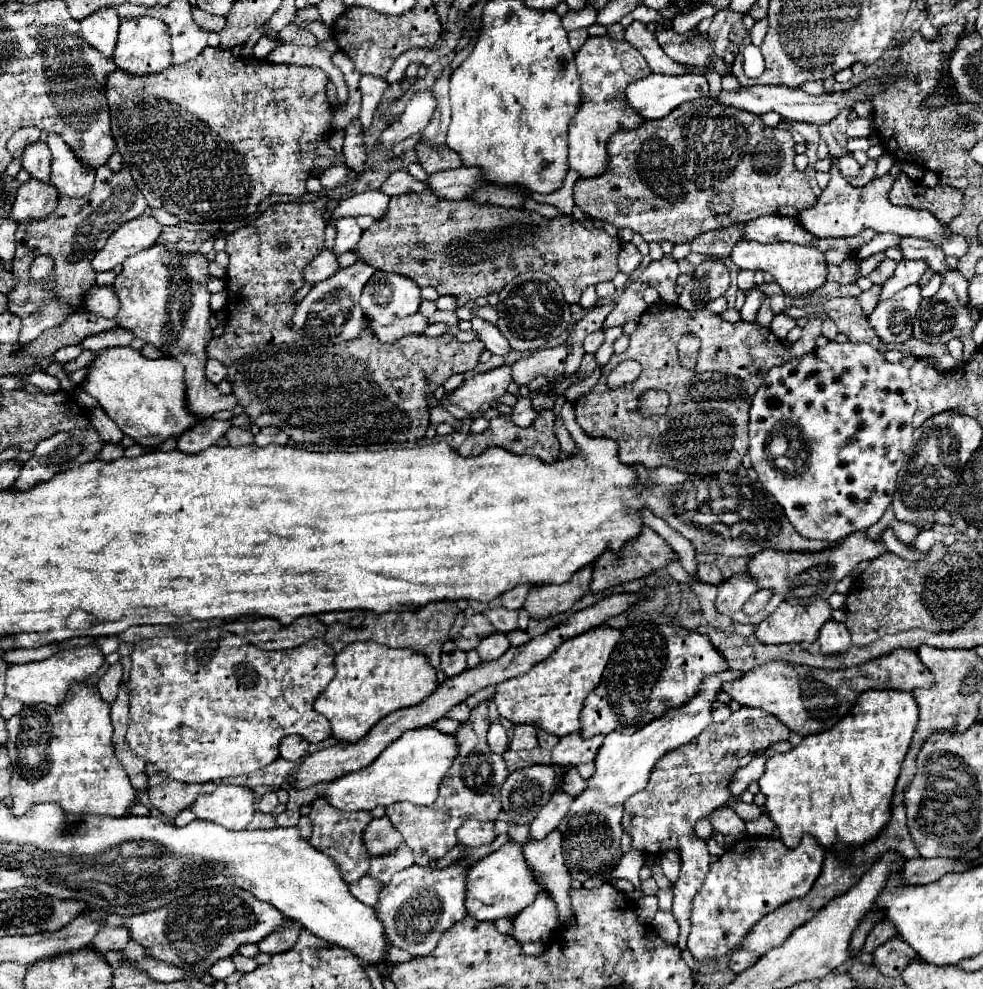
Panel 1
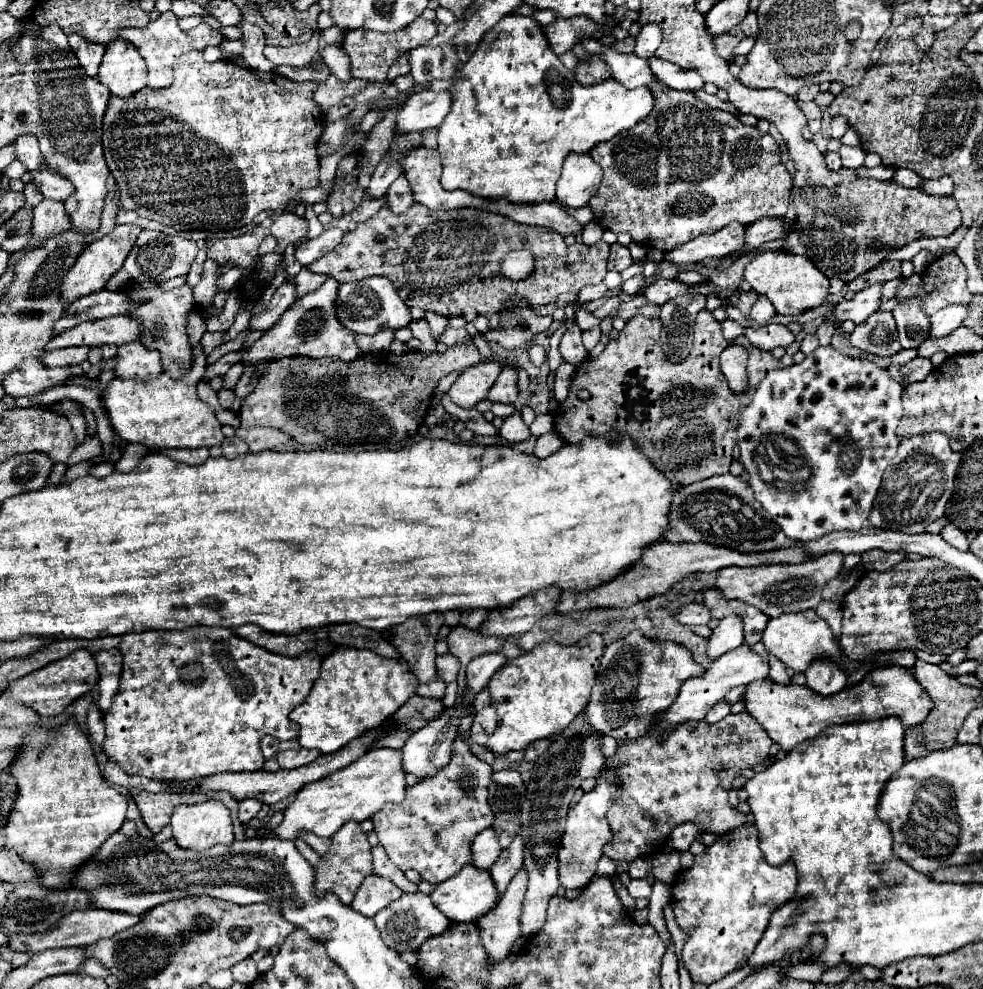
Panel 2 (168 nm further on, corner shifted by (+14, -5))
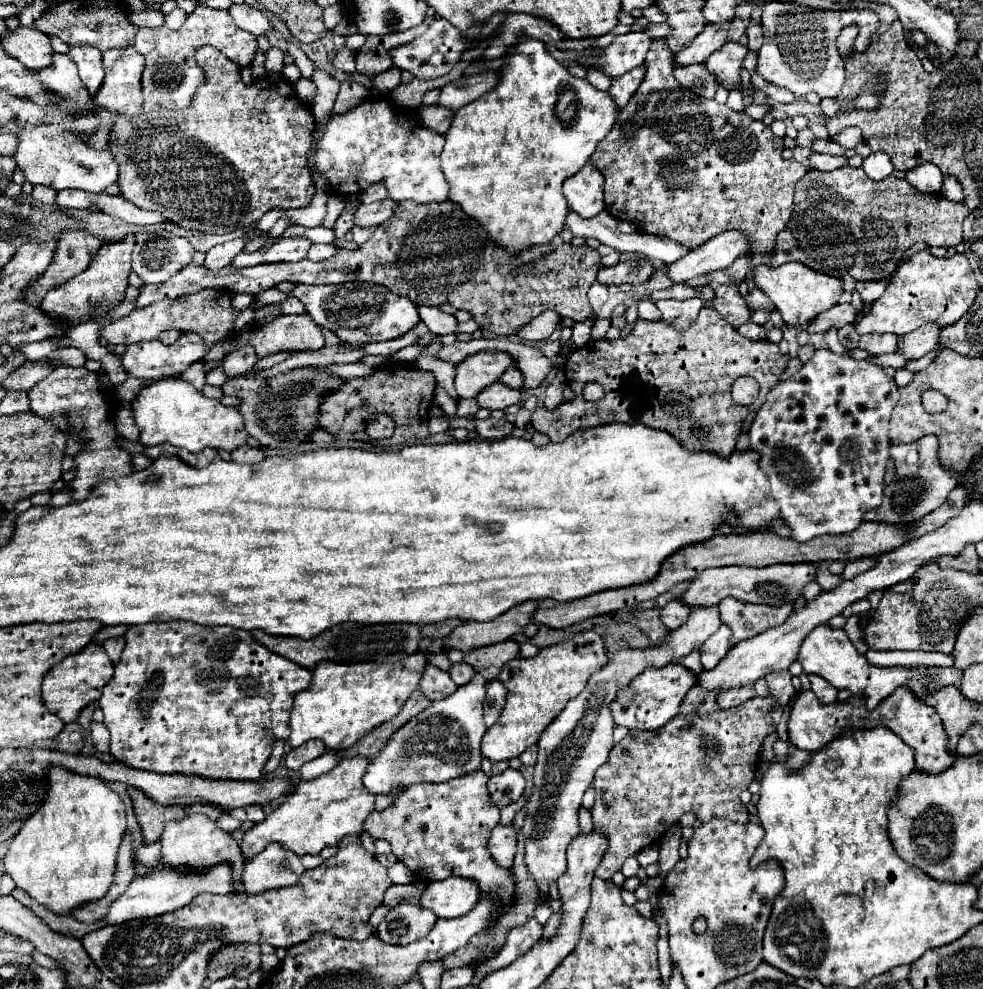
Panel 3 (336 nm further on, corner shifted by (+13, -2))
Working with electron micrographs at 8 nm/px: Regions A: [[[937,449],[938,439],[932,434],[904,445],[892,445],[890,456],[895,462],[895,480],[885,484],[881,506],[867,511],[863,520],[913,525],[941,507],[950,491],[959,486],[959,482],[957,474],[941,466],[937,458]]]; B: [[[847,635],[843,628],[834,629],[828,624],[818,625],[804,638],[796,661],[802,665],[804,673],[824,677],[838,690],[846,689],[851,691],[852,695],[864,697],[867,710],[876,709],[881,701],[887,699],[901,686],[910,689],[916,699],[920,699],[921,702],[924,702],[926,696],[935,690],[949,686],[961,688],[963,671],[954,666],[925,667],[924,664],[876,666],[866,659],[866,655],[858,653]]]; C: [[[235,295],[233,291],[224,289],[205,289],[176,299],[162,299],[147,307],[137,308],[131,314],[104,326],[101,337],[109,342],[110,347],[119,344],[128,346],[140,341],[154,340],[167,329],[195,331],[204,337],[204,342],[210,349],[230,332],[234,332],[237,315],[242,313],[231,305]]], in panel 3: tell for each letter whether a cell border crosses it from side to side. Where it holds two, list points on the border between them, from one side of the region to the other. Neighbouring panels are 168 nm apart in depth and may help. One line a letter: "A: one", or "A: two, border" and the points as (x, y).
A: one
B: one
C: one

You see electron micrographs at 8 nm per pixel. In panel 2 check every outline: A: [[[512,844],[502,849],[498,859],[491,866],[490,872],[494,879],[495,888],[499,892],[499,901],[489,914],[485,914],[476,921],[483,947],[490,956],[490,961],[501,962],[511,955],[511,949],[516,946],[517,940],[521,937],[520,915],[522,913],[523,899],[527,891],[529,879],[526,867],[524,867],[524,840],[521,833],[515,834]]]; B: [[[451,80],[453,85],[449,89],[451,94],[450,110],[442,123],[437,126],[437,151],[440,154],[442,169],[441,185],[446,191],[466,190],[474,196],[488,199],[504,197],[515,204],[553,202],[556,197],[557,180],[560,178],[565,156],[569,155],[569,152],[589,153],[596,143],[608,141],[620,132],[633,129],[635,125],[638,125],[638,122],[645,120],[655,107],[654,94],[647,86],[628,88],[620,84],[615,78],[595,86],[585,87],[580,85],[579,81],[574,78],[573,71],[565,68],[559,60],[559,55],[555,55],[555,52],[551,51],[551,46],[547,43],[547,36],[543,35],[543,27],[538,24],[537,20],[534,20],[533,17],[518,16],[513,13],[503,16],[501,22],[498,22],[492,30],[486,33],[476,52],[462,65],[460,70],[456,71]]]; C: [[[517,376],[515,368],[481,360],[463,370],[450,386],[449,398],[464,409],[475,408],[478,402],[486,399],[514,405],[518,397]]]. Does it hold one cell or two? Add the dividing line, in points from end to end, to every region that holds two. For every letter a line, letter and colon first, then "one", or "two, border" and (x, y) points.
A: two, border (522, 864), (508, 883), (501, 897)
B: one
C: two, border (502, 366), (489, 388), (487, 398)

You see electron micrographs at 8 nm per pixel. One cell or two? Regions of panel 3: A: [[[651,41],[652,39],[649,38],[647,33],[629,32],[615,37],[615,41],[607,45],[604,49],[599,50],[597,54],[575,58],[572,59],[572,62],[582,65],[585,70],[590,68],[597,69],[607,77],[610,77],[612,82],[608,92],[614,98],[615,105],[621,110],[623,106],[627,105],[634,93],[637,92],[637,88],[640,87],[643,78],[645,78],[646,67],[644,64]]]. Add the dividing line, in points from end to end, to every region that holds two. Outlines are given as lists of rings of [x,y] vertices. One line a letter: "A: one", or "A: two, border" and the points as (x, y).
A: two, border (643, 65), (640, 64), (612, 80)

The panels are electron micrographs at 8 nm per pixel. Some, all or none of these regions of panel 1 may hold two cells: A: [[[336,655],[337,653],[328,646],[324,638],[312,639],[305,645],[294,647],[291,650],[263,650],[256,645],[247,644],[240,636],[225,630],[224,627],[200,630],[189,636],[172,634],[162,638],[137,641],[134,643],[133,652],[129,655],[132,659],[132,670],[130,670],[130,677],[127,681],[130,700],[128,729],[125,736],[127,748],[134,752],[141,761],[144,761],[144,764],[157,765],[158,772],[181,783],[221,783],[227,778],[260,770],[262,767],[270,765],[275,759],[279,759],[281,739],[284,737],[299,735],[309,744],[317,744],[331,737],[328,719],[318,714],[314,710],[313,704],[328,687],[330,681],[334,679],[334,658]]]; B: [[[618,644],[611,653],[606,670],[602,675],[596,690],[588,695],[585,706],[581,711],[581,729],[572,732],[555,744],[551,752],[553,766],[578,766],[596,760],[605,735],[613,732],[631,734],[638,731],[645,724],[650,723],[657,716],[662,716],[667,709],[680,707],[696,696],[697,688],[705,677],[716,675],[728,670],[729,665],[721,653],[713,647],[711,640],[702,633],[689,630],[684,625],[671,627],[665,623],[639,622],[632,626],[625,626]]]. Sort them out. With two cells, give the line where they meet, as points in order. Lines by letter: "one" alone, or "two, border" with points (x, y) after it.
A: one
B: two, border (580, 731), (584, 737), (591, 737), (596, 734), (604, 736)

